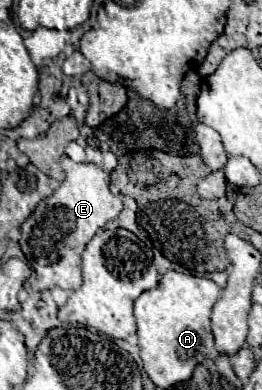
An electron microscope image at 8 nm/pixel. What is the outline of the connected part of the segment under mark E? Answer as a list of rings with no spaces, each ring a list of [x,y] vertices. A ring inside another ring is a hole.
[[[62,156],[60,164],[66,172],[64,182],[50,198],[42,200],[30,218],[22,224],[20,248],[38,276],[40,290],[54,286],[64,290],[78,290],[82,286],[80,254],[92,236],[104,230],[100,228],[108,220],[114,220],[122,210],[122,200],[110,192],[110,178],[100,166],[92,162],[76,164],[68,156]]]

